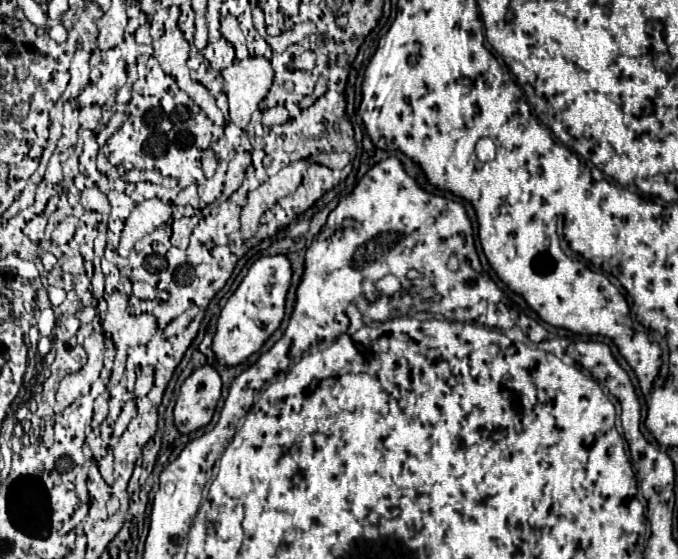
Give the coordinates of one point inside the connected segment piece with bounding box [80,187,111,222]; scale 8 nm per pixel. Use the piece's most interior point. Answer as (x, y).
(92, 198)

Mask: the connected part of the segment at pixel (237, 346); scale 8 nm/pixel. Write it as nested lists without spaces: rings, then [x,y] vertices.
[[[266,256],[256,260],[236,292],[228,298],[226,306],[220,312],[216,334],[212,340],[212,350],[222,366],[238,366],[246,362],[254,352],[258,352],[272,332],[280,326],[284,318],[286,292],[290,288],[292,268],[286,256]]]

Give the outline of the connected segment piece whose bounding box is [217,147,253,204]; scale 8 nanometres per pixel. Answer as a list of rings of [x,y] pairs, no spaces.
[[[248,147],[247,151],[251,155],[248,152],[239,152],[236,153],[235,158],[229,162],[222,197],[217,200],[219,204],[227,200],[230,195],[232,195],[240,187],[240,184],[242,184],[245,172],[251,163],[251,156],[253,156],[252,152],[248,150]]]

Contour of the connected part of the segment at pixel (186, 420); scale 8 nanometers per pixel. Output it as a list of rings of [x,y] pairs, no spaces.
[[[202,366],[186,378],[174,406],[174,424],[180,434],[196,432],[212,420],[220,390],[222,382],[212,366]]]

